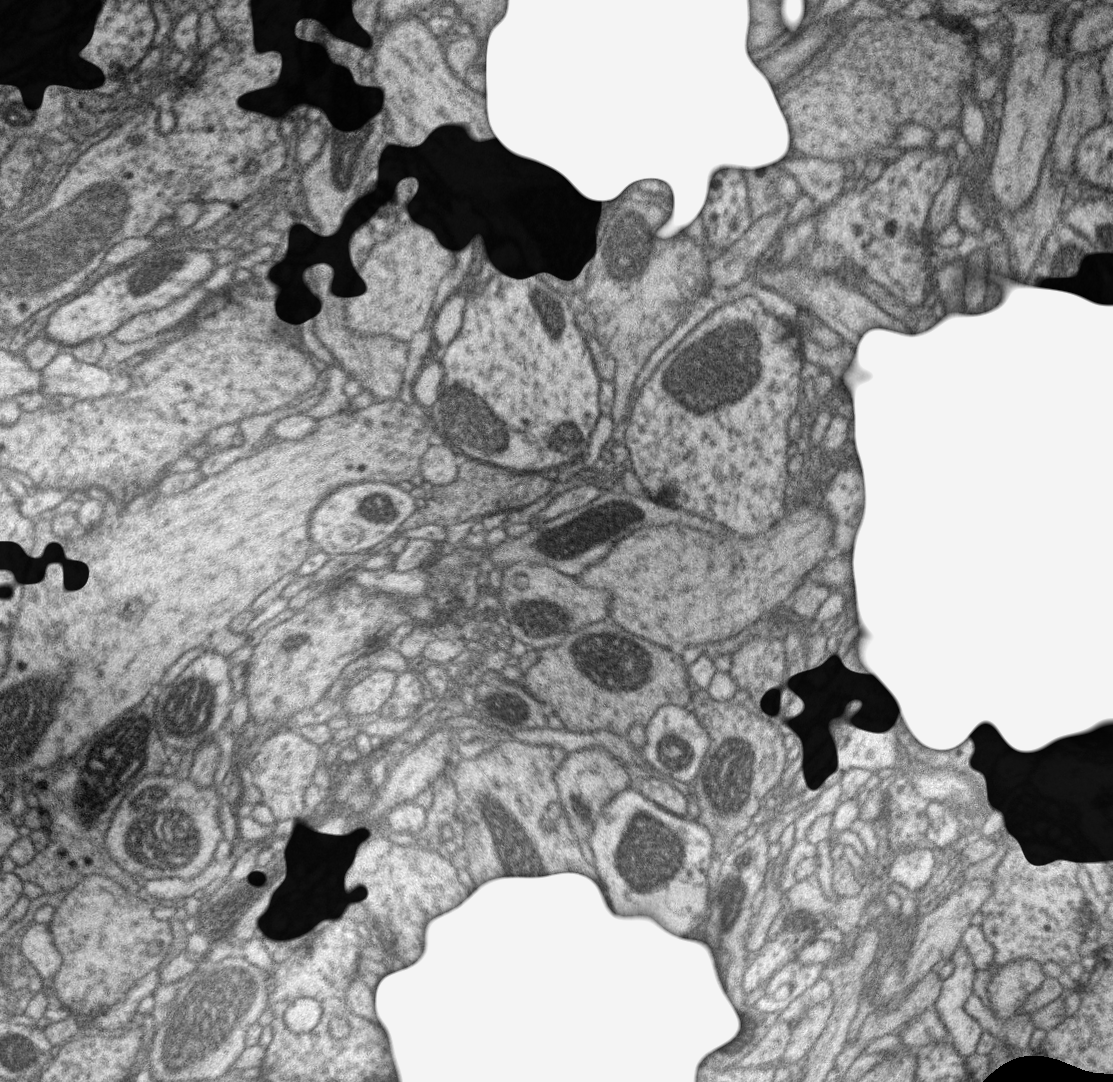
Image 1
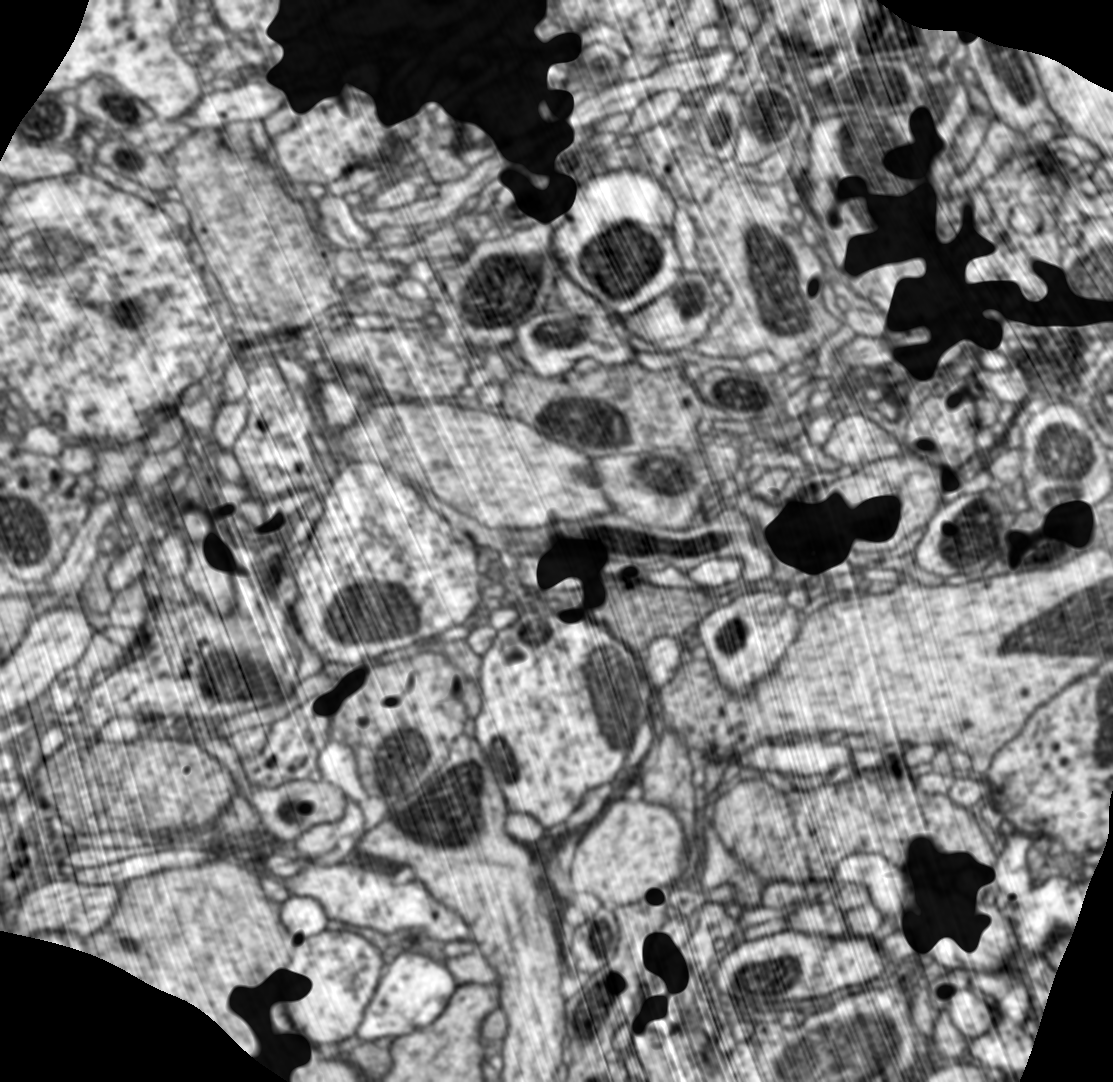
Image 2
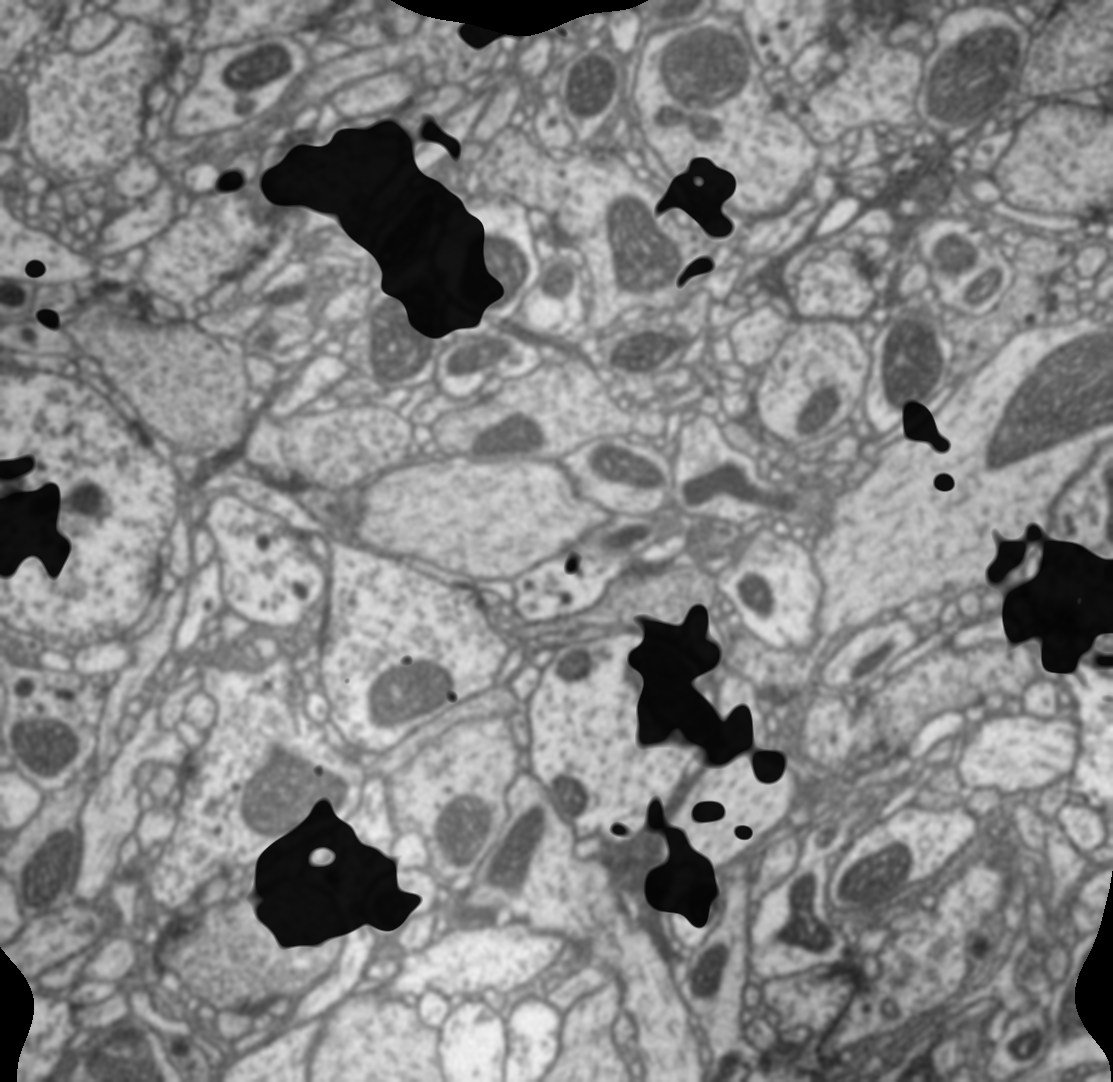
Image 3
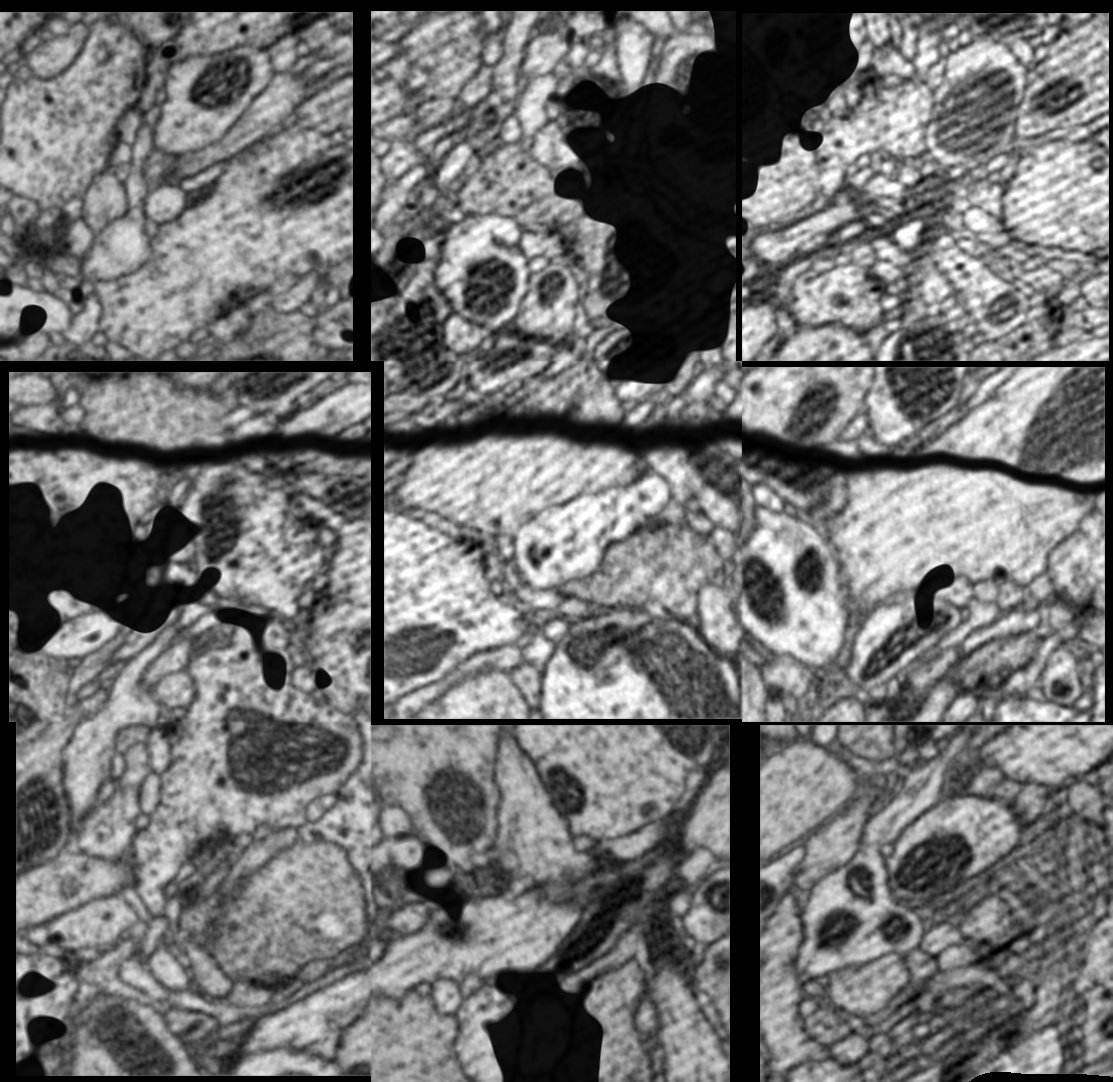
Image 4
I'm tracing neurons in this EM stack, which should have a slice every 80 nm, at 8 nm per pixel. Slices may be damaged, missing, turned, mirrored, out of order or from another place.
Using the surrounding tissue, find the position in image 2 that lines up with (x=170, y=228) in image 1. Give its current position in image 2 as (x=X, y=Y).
(x=744, y=1017)

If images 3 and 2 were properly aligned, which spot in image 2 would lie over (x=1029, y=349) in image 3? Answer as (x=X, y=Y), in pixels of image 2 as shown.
(x=1093, y=564)

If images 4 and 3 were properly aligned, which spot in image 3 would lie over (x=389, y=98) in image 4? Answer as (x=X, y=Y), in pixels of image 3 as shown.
(x=416, y=81)

